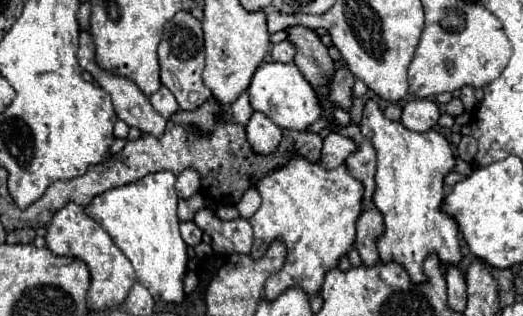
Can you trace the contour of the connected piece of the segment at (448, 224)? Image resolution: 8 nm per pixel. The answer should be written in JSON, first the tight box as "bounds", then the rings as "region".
{"bounds":[361,101,463,285],"region":[[[367,101],[363,109],[361,133],[375,145],[377,151],[373,203],[385,215],[385,233],[377,241],[381,261],[399,263],[417,285],[427,281],[423,261],[433,253],[439,257],[443,271],[451,265],[459,265],[463,259],[459,229],[457,223],[441,211],[441,201],[445,197],[443,177],[455,167],[455,155],[445,137],[433,129],[415,133],[397,121],[389,121],[375,101]]]}

